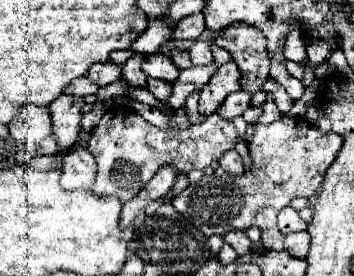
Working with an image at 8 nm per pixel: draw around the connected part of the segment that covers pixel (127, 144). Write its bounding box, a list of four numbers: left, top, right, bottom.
[91,106,235,201]

